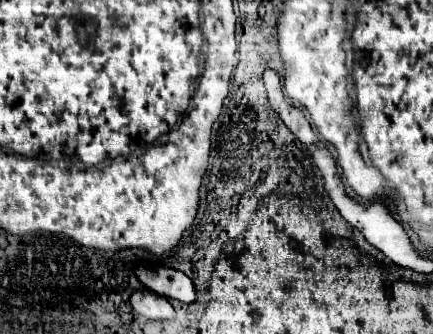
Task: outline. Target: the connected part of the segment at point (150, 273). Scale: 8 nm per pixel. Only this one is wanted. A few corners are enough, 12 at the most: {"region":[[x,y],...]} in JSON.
{"region":[[167,266],[137,268],[151,292],[193,304],[195,284]]}

